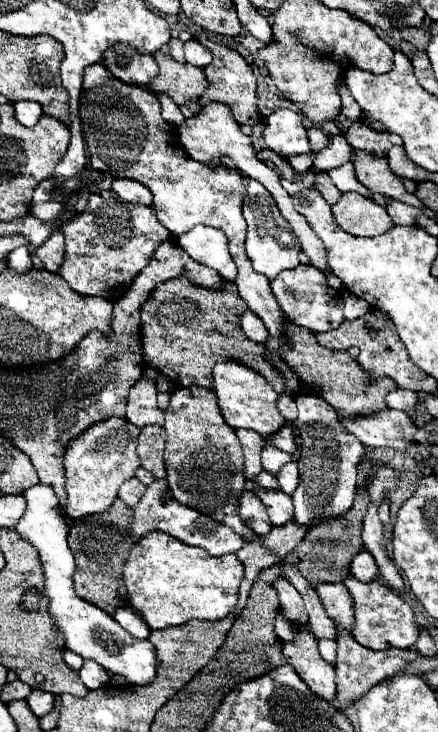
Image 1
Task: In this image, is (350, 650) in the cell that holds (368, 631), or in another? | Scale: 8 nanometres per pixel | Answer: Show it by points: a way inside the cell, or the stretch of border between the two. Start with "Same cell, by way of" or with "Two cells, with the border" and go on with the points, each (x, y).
Two cells, with the border (350, 631), (351, 636), (361, 646), (365, 646), (365, 648), (368, 648), (369, 650), (385, 651), (392, 649), (410, 649)

